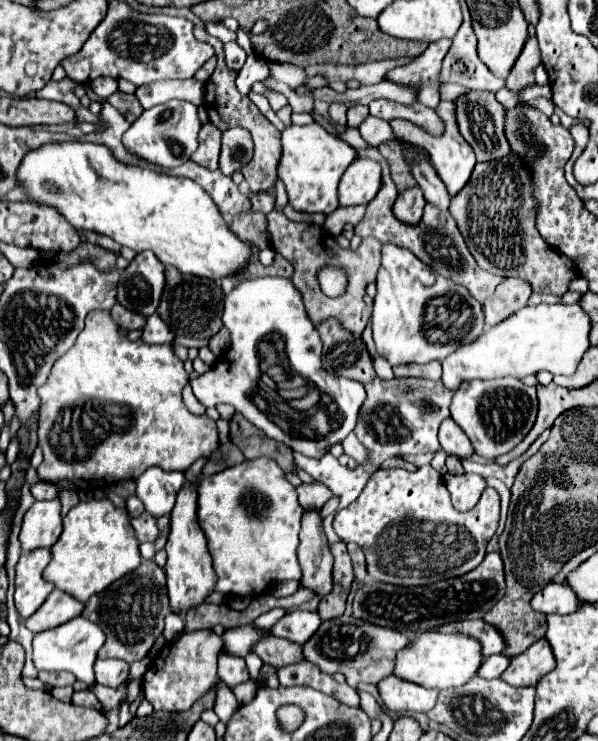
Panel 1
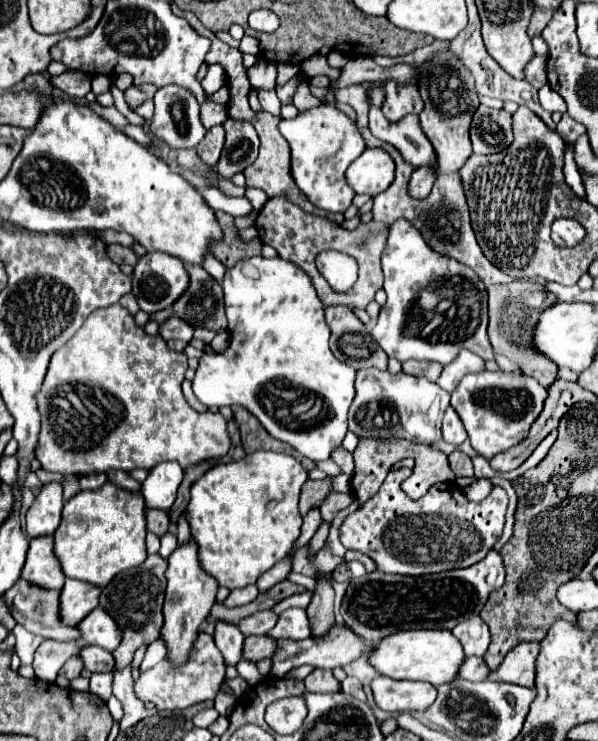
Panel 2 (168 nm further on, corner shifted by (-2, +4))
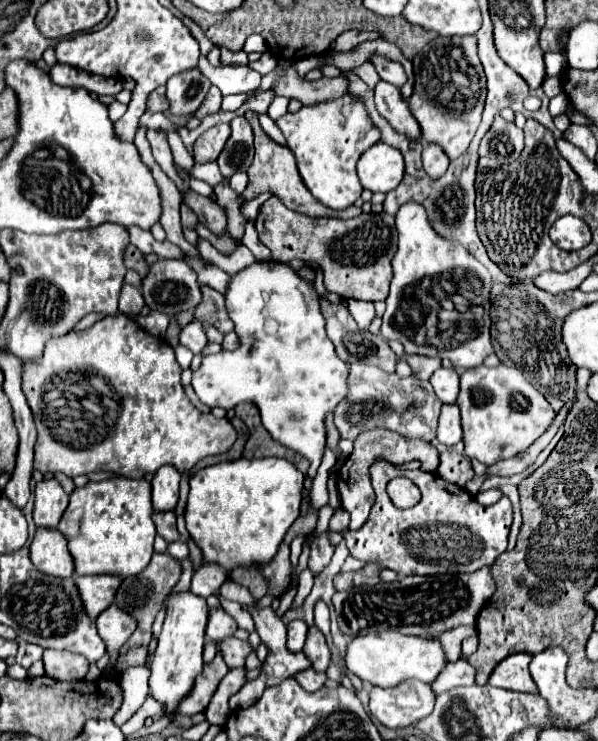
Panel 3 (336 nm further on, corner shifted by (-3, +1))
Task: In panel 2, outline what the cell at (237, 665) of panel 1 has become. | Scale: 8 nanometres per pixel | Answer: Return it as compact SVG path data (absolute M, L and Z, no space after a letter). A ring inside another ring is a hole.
M217 622L215 644L217 644L219 652L223 654L227 666L237 666L239 660L243 658L243 640L245 640L245 636L239 632L237 626Z

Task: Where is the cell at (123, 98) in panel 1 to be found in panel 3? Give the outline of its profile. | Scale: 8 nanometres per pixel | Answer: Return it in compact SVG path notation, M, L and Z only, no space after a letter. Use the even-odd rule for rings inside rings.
M158 87L158 89L150 95L150 99L148 99L148 109L150 109L152 113L156 113L156 111L168 111L168 109L170 109L168 99L166 99L166 87Z

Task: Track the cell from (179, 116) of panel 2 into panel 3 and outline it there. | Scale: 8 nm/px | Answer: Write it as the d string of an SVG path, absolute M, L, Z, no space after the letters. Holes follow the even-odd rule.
M198 67L172 75L166 83L170 113L172 115L194 113L202 105L210 87L212 87L210 79L202 75Z

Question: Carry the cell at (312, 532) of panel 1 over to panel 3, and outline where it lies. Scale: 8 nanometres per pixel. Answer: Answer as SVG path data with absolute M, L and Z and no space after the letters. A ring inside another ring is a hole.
M310 627L308 639L304 645L304 655L310 659L312 669L318 673L326 673L330 665L330 649L326 645L326 639L318 627Z

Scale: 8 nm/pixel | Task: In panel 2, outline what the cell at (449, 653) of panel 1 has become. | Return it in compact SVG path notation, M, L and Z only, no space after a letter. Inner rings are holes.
M403 630L387 636L375 646L369 662L377 668L379 674L393 680L423 680L433 686L451 682L465 660L461 642L453 636L451 630Z

